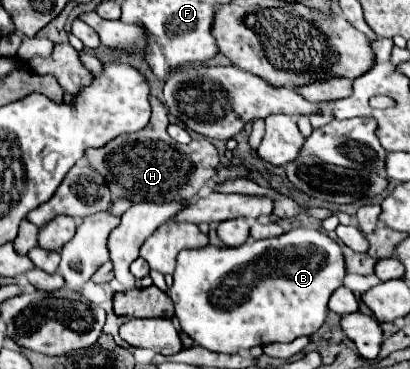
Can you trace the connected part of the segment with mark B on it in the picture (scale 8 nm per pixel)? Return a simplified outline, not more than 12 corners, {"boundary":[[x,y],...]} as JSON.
{"boundary":[[298,227],[178,253],[170,299],[200,347],[316,333],[342,249]]}

